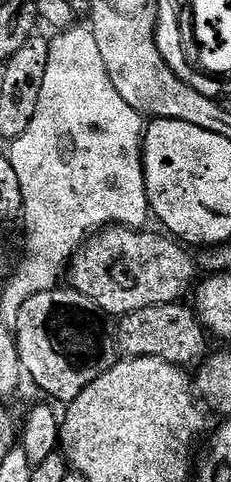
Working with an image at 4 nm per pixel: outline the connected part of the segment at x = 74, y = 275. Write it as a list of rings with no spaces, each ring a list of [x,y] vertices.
[[[115,224],[97,230],[77,250],[66,270],[67,281],[68,278],[72,281],[69,282],[71,289],[94,300],[108,316],[123,316],[142,308],[179,303],[183,299],[180,297],[188,289],[189,293],[197,281],[197,259],[193,255],[191,258],[177,239],[148,232],[144,228]]]

